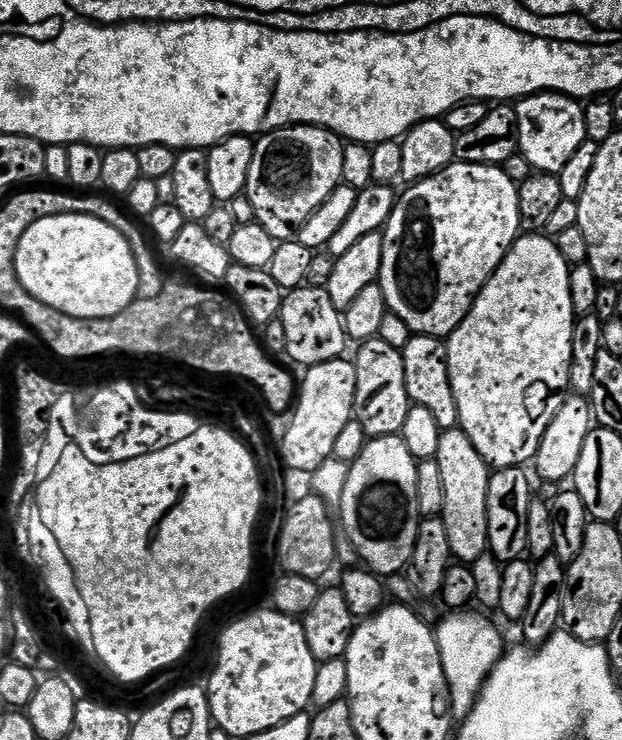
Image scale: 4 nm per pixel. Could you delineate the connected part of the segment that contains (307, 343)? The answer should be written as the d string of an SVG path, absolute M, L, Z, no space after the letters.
M305 286L291 289L285 295L284 304L280 308L278 324L284 327L284 344L288 347L289 358L296 364L311 366L339 360L350 347L341 309L336 308L334 302L330 302L327 288Z

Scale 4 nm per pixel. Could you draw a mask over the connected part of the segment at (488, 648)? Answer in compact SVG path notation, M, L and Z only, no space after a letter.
M472 610L449 613L440 624L437 623L435 629L443 670L446 671L448 688L451 690L452 712L460 720L472 711L484 682L506 648L499 630L482 616L483 613L477 613L472 613Z

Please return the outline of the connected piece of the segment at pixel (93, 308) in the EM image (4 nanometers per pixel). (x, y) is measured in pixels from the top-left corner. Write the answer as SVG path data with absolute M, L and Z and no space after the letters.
M61 214L47 216L26 234L22 234L22 242L18 242L16 251L16 273L20 284L38 302L50 306L67 316L83 320L110 318L114 314L122 314L140 296L140 275L138 262L134 258L132 240L120 233L121 229L108 220L99 220L93 216L82 214Z

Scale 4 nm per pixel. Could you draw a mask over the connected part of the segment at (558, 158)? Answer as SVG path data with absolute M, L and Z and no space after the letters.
M535 92L533 96L523 97L515 105L515 110L518 114L519 155L526 157L537 172L560 173L562 166L570 162L574 150L578 150L578 146L582 146L582 142L588 139L584 104L579 99L564 96L560 92Z

